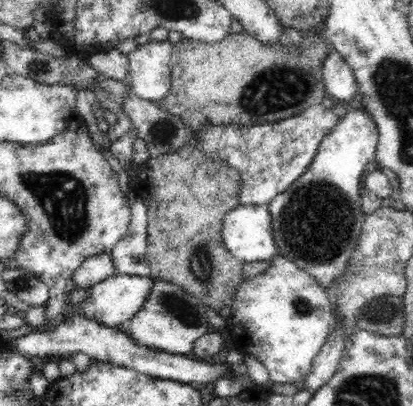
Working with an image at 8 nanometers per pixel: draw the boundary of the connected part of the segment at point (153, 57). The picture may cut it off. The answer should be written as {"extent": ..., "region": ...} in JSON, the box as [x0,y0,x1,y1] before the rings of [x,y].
{"extent":[129,40,173,101],"region":[[[151,40],[138,47],[129,58],[129,81],[135,95],[145,101],[159,101],[171,91],[170,58],[173,44]]]}

